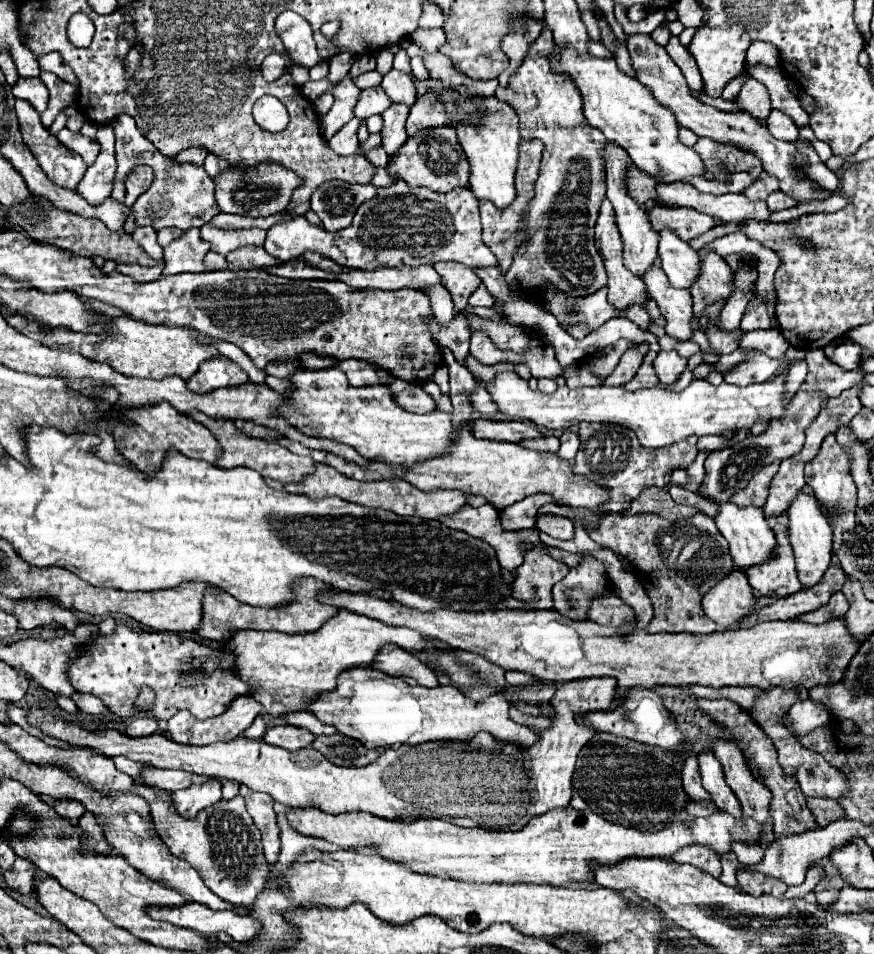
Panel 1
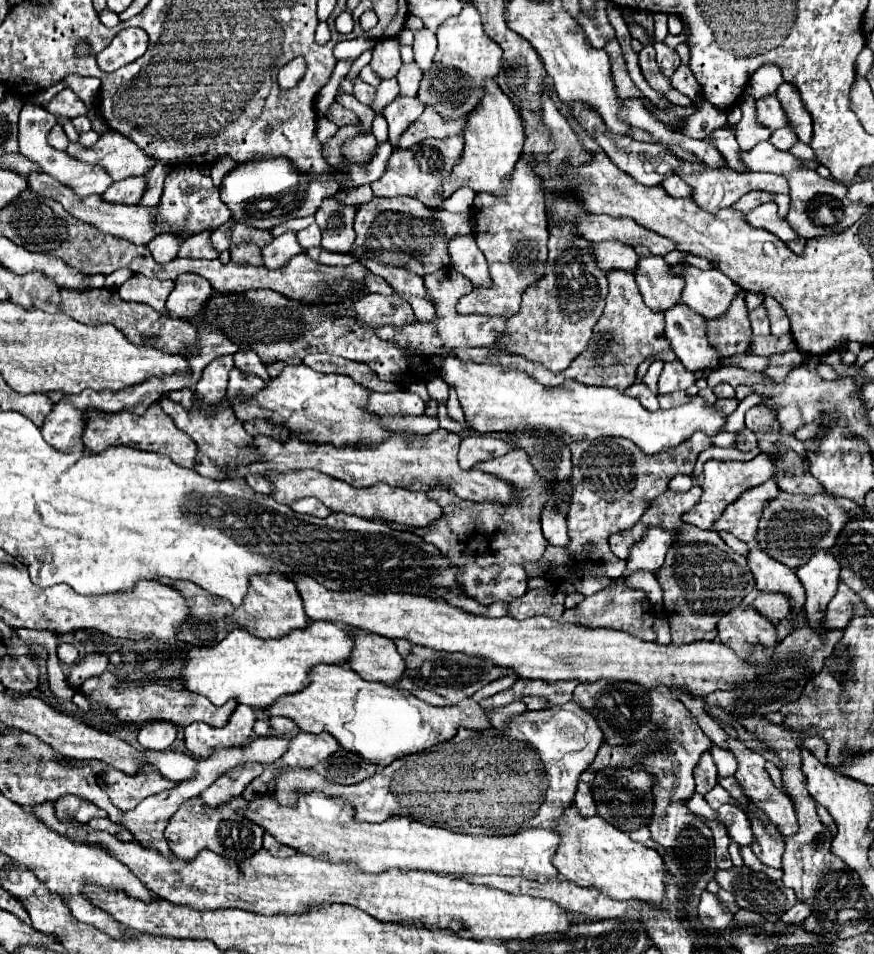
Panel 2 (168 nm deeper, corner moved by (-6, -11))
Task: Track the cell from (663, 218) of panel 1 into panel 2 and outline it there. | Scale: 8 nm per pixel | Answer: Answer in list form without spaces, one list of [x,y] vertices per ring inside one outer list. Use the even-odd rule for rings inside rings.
[[[583,215],[579,219],[579,235],[591,241],[621,241],[627,245],[641,243],[651,249],[653,255],[665,255],[675,249],[675,243],[661,237],[631,219],[615,219],[609,215]]]

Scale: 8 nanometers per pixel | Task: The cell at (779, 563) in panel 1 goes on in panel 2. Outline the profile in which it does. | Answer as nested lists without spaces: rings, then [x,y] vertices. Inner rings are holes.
[[[753,589],[745,599],[743,607],[755,607],[763,617],[769,621],[783,621],[791,617],[791,605],[785,595],[775,595],[775,593],[763,593]]]

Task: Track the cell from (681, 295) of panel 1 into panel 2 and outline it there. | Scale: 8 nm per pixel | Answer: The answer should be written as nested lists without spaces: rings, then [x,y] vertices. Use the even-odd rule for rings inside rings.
[[[677,303],[665,311],[665,333],[671,347],[687,371],[719,369],[721,357],[707,343],[705,317],[691,311],[685,303]]]

